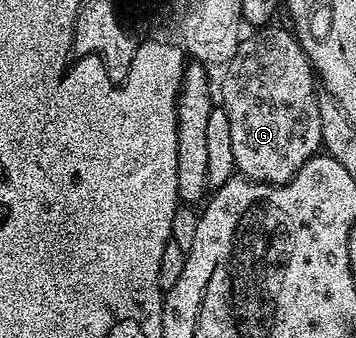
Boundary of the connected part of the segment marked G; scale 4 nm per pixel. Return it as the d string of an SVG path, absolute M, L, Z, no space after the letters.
M273 27L261 30L258 35L250 38L248 36L241 40L238 51L235 52L234 58L228 61L223 70L222 85L218 87L218 93L222 95L222 107L227 112L227 118L230 121L230 139L233 140L233 152L237 172L248 178L248 180L266 182L270 185L286 185L288 181L294 177L301 170L308 160L321 150L323 141L322 137L322 123L319 94L316 93L318 83L312 65L308 61L304 48L300 45L295 34L288 28L286 29L272 29Z

